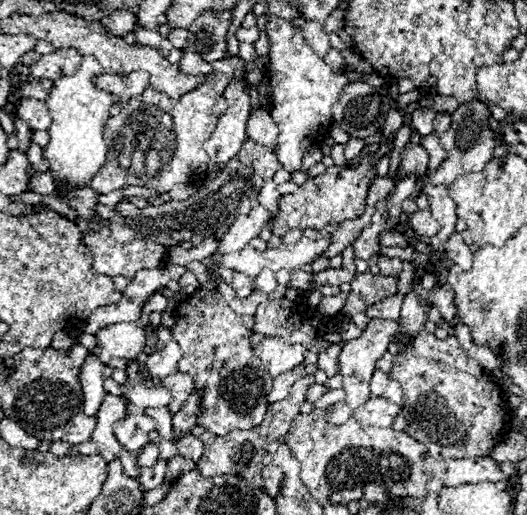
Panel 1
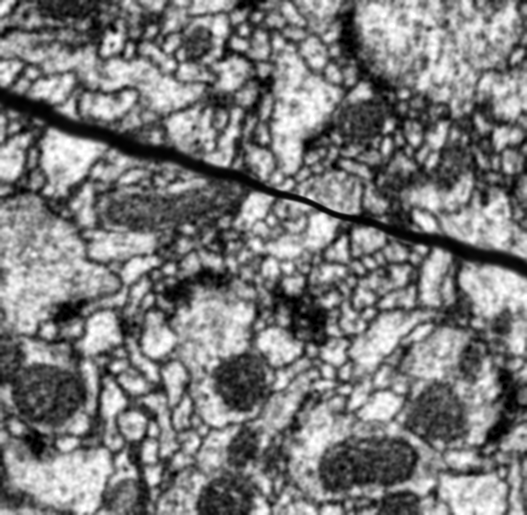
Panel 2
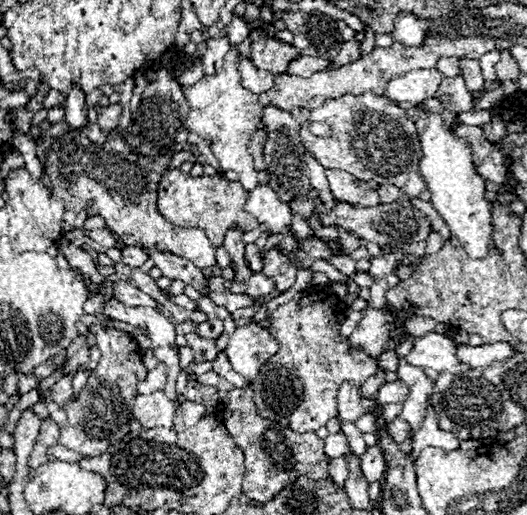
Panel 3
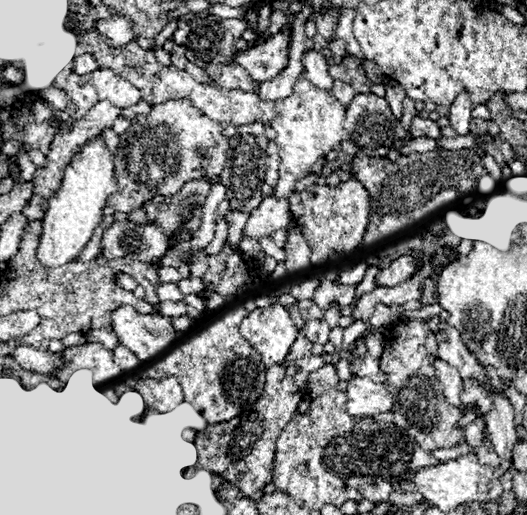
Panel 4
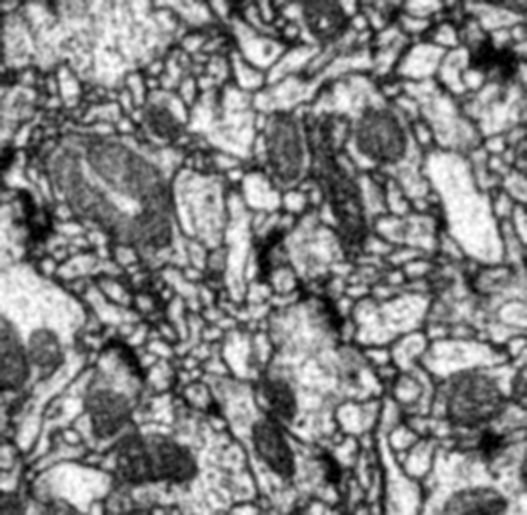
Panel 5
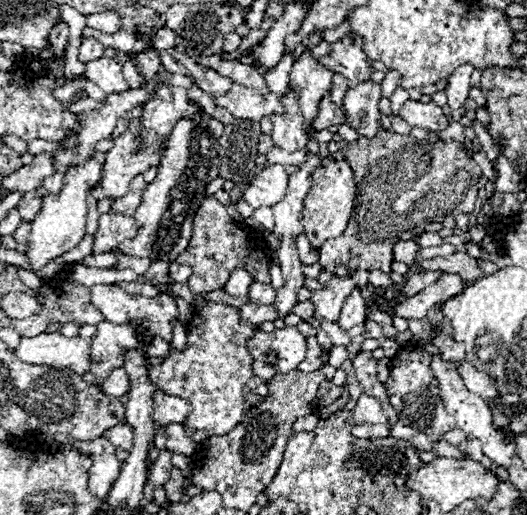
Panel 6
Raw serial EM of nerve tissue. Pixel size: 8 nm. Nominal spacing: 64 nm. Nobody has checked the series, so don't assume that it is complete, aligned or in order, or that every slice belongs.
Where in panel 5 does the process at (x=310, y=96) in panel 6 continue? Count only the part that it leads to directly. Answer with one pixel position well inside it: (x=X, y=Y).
(x=216, y=72)

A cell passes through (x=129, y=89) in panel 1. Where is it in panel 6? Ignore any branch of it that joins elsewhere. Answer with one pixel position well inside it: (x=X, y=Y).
(x=106, y=73)

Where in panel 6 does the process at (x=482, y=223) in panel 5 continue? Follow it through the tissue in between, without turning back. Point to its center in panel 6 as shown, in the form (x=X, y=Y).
(x=61, y=224)

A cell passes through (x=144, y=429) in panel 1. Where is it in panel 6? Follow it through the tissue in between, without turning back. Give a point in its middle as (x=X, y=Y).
(x=122, y=436)

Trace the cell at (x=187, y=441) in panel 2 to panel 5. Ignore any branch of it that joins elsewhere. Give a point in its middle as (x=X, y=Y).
(x=345, y=457)

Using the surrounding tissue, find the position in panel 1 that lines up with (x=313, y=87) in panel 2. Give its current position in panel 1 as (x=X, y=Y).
(x=315, y=79)

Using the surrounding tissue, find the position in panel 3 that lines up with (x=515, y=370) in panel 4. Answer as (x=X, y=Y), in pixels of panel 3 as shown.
(x=14, y=371)

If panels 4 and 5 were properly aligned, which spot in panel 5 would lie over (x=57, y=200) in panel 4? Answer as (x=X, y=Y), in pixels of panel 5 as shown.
(x=482, y=189)

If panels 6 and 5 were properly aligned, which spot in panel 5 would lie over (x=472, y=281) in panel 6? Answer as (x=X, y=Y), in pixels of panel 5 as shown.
(x=56, y=283)

